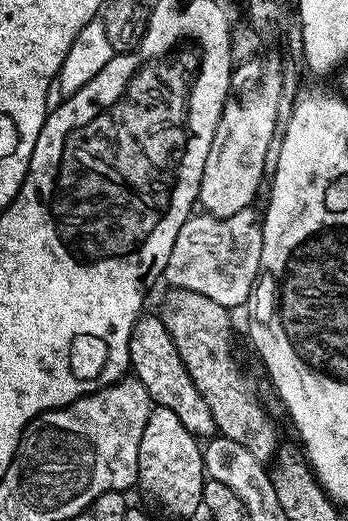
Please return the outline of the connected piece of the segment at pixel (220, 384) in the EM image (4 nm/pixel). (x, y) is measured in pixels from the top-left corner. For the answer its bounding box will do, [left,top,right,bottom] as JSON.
[161,288,281,461]

